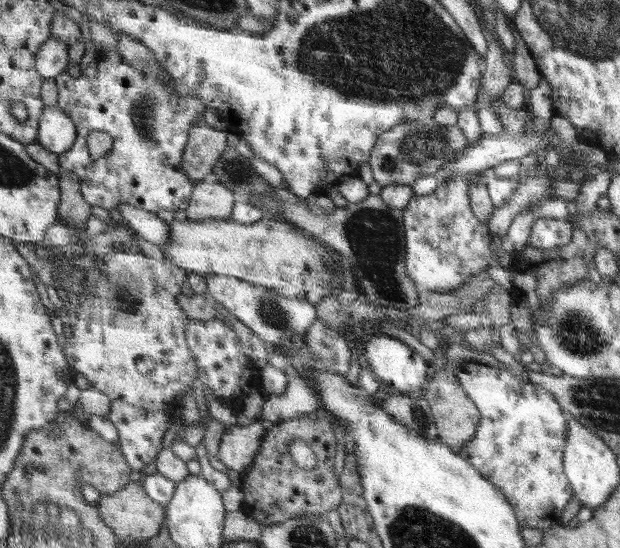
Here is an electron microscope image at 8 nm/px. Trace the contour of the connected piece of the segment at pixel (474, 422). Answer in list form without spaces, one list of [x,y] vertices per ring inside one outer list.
[[[440,368],[433,372],[432,379],[428,382],[424,397],[429,401],[434,420],[437,422],[439,441],[450,446],[456,453],[465,448],[477,434],[478,424],[481,422],[481,413],[478,411],[474,400],[459,384],[455,373],[448,368]]]

